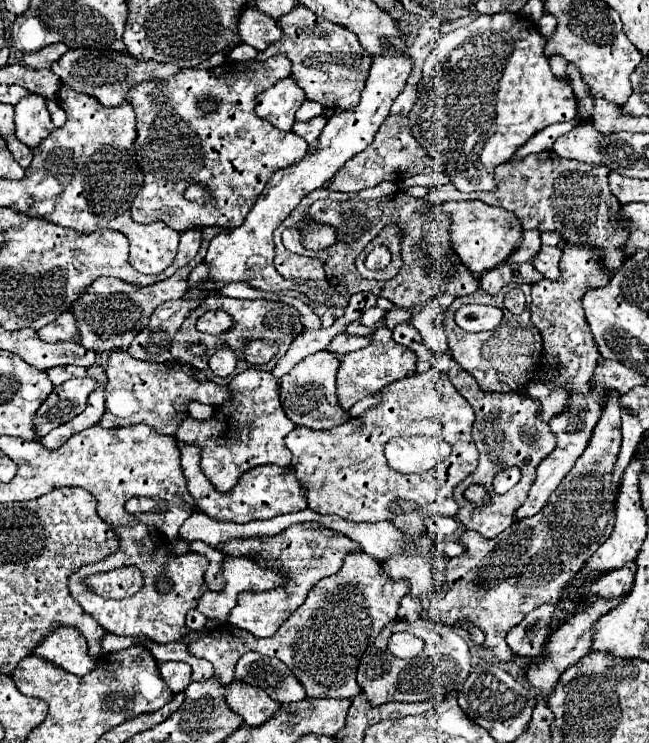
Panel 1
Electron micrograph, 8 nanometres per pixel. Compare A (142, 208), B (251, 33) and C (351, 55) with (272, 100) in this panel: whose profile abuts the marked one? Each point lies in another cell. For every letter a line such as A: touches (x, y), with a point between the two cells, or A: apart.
A: touches (265, 119)
B: apart
C: touches (299, 87)

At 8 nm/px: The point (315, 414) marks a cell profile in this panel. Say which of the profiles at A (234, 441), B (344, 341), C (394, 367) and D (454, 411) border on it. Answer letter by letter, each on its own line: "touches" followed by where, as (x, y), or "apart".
A: touches (282, 406)
B: touches (333, 353)
C: touches (336, 388)
D: touches (321, 429)

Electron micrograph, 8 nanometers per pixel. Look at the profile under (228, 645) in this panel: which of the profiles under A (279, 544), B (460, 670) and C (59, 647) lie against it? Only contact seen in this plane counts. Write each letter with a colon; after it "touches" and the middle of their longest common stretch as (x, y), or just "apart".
A: touches (298, 608)
B: touches (364, 652)
C: apart

